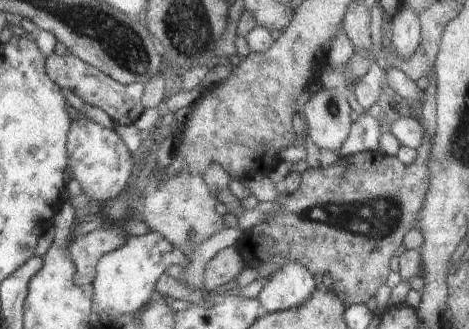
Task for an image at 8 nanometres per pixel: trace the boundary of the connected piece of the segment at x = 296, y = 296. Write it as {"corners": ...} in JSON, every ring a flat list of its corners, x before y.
{"corners":[[288,259,286,265,270,274,257,298,264,313,272,313,302,307,314,291,313,274,296,259]]}

